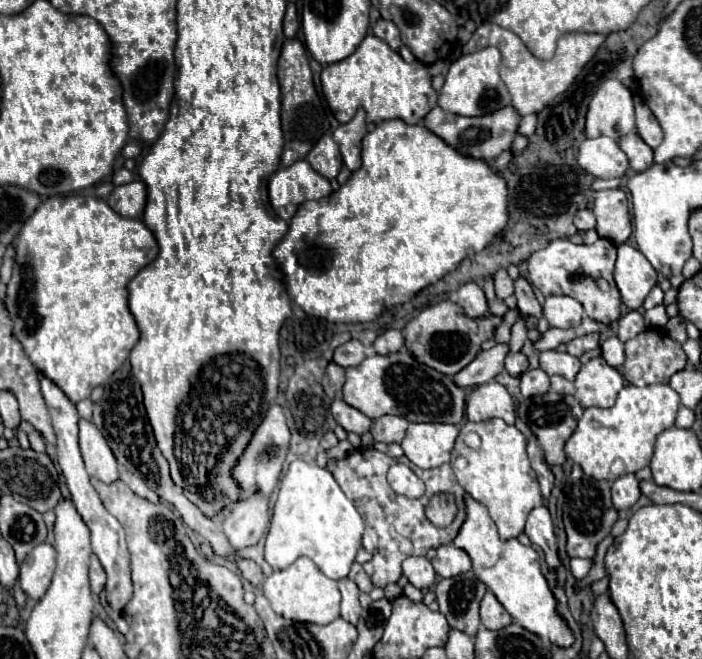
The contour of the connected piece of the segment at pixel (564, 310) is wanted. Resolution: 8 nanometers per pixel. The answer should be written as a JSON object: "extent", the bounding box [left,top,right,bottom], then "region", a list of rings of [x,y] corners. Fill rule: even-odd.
{"extent":[543,296,583,328],"region":[[[547,296],[543,304],[543,316],[553,328],[571,328],[581,324],[583,306],[569,296]]]}

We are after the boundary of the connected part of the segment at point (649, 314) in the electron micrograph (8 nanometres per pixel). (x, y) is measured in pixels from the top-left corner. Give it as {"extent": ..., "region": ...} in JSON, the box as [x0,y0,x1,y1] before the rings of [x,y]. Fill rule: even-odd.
{"extent":[645,306,667,330],"region":[[[655,306],[651,310],[645,312],[645,326],[647,328],[655,328],[655,330],[665,330],[667,324],[667,314],[665,314],[665,306]]]}

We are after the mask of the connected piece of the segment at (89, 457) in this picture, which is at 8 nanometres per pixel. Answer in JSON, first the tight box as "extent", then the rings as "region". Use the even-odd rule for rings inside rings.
{"extent":[79,418,119,482],"region":[[[85,418],[79,420],[79,448],[91,476],[99,478],[101,482],[115,482],[119,478],[119,468],[109,444],[97,426]]]}

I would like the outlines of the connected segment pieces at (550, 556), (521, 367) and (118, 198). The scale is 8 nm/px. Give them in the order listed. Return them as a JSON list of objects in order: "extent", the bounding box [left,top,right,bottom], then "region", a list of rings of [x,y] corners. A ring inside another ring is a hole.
[{"extent":[525,506,557,560],"region":[[[539,506],[529,514],[525,534],[531,538],[533,544],[543,548],[545,560],[557,560],[557,538],[553,534],[551,514],[545,506]]]},{"extent":[505,352,529,376],"region":[[[509,352],[507,358],[505,358],[505,370],[507,370],[511,376],[521,376],[521,374],[527,370],[527,366],[529,366],[527,356],[521,354],[521,352],[517,352],[517,354]]]},{"extent":[107,180,147,218],"region":[[[141,180],[123,184],[123,186],[115,186],[115,190],[107,198],[107,202],[121,216],[141,218],[145,204],[147,204],[147,186]]]}]

